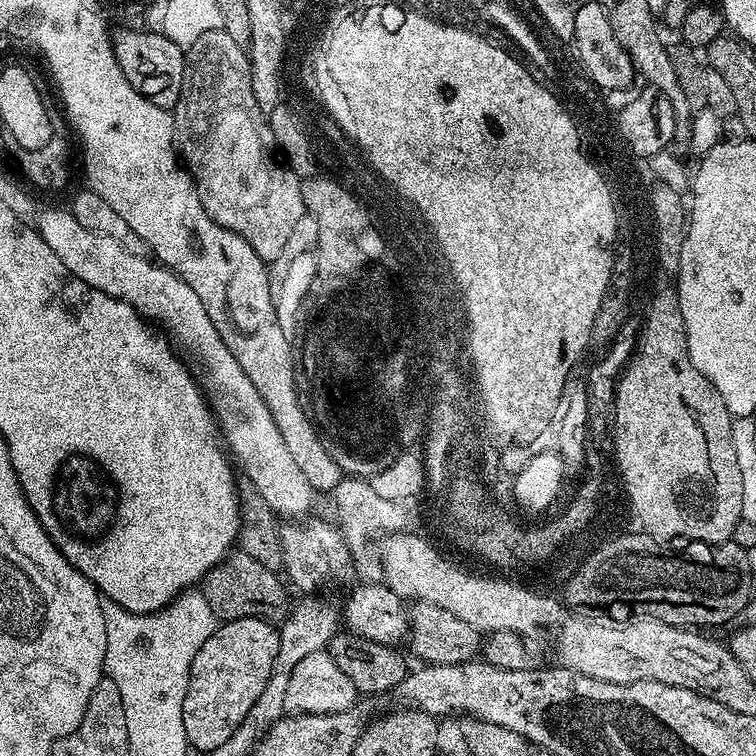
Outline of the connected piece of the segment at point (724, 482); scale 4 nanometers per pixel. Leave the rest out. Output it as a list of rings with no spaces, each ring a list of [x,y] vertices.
[[[670,292],[660,293],[656,297],[656,303],[652,305],[649,313],[648,326],[640,328],[636,338],[635,351],[628,357],[623,371],[615,381],[615,415],[614,415],[614,439],[617,444],[617,452],[624,467],[624,477],[627,477],[628,488],[631,489],[632,499],[636,502],[640,516],[644,524],[659,533],[660,537],[668,537],[674,534],[701,536],[707,545],[727,544],[731,541],[734,530],[739,526],[742,514],[742,474],[738,471],[738,458],[734,454],[732,445],[732,421],[734,417],[726,410],[726,402],[722,402],[722,394],[714,390],[714,386],[704,375],[698,371],[691,361],[686,342],[686,326],[682,322],[682,306],[678,298]]]

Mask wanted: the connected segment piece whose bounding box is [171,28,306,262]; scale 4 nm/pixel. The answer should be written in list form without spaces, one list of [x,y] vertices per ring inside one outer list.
[[[215,28],[194,43],[184,54],[182,94],[172,113],[172,135],[179,159],[186,165],[200,195],[206,214],[218,226],[229,228],[254,248],[264,261],[278,258],[286,240],[297,231],[300,219],[305,219],[300,186],[301,177],[282,163],[274,149],[272,131],[265,109],[254,98],[252,65],[245,45],[234,42],[223,28]]]

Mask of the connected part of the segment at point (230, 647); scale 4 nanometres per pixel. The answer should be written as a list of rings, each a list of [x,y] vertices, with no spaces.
[[[258,616],[225,620],[202,642],[202,650],[194,654],[186,702],[182,702],[182,726],[186,726],[186,738],[195,751],[212,751],[238,730],[266,687],[278,642],[277,625]]]

